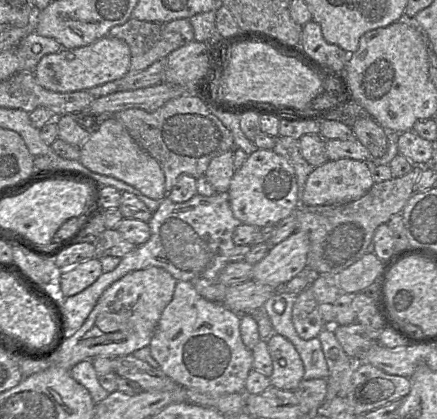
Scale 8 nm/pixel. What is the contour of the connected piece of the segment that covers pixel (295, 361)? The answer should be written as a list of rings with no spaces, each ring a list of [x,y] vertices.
[[[273,332],[266,341],[272,360],[271,386],[294,391],[304,379],[304,366],[295,346],[284,336]]]

